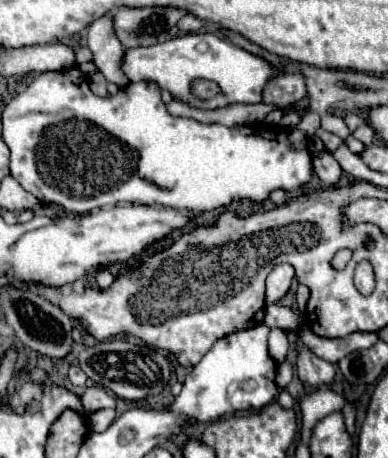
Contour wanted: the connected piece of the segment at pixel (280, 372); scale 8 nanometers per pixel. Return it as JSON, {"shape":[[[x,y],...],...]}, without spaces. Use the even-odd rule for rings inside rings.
{"shape":[[[285,361],[285,363],[281,363],[279,365],[279,369],[277,369],[277,387],[287,387],[287,383],[291,381],[291,377],[293,377],[293,371],[291,371],[291,367],[289,367],[289,363]]]}

